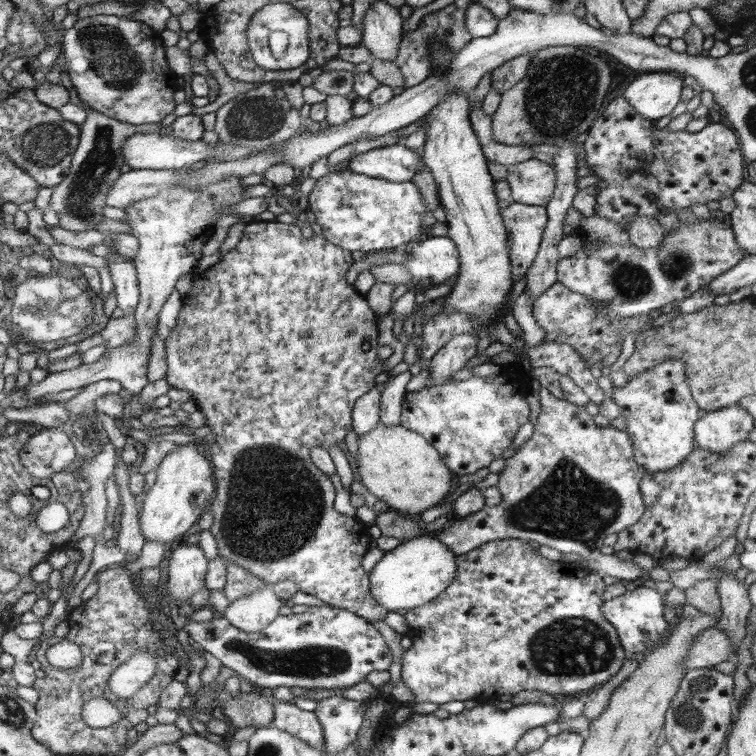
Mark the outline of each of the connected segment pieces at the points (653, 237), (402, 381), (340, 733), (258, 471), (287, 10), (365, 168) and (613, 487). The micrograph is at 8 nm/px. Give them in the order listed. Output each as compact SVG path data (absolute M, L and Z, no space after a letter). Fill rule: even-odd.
M635 216L624 228L629 234L630 243L640 249L658 248L667 234L657 219L649 216Z
M404 371L388 381L381 400L379 419L382 424L400 425L402 405L407 392L406 384L410 382L410 378L412 378L411 373Z
M333 693L317 702L313 711L322 725L324 754L340 752L356 742L367 705L364 701L350 700Z
M280 221L248 222L243 230L243 236L234 249L210 268L192 272L192 289L184 297L178 296L181 309L177 323L172 329L166 344L167 375L165 379L171 387L186 390L192 394L197 410L206 417L206 424L211 432L216 434L216 442L210 447L210 456L213 472L216 479L216 496L212 500L209 510L213 514L212 527L209 529L216 539L219 556L232 561L234 565L244 568L253 576L260 578L268 585L274 585L284 580L290 580L298 586L299 591L315 596L322 602L334 608L347 609L370 622L385 621L390 613L380 605L372 594L371 573L364 568L364 560L368 560L368 552L372 552L372 544L376 544L377 532L364 523L364 520L350 517L332 508L334 502L334 484L330 482L327 473L321 470L311 459L311 450L316 446L323 446L324 442L342 442L348 434L348 426L353 422L350 414L363 395L374 389L376 376L382 372L382 360L378 358L378 328L376 328L376 314L372 312L370 302L364 300L347 281L347 272L354 266L351 251L332 244L327 237L313 235L304 238L300 227Z
M273 2L267 4L264 8L254 13L252 20L247 28L248 50L252 54L252 58L258 66L266 68L266 70L292 70L298 69L308 58L310 58L310 49L308 49L308 21L306 17L291 4L285 2ZM276 30L281 30L288 34L288 45L284 58L274 58L268 44L268 36Z
M406 145L378 147L348 159L348 171L395 182L410 182L424 167L423 155Z
M532 367L532 377L539 380L541 413L534 422L533 435L520 446L514 455L507 458L506 465L499 472L497 487L502 495L502 502L496 506L486 506L482 510L464 516L454 525L435 533L440 542L448 546L456 556L468 554L476 548L494 540L519 539L533 540L542 546L558 550L562 554L574 552L581 556L590 573L600 577L611 576L616 580L632 582L649 578L649 572L632 562L618 558L616 554L604 555L601 548L609 534L616 534L632 527L643 515L643 498L639 489L645 473L643 465L635 459L634 441L626 431L611 426L594 426L594 417L584 407L578 408L566 399L558 399L548 391L552 382L561 374L550 367Z

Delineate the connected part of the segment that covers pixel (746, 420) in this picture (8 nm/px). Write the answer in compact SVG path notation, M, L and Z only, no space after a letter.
M740 404L702 414L696 421L696 442L710 452L728 452L739 442L749 442L754 417Z

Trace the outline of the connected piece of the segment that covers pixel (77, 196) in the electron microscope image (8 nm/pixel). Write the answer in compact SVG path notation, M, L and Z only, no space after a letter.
M91 107L87 114L86 121L79 126L82 135L71 162L71 170L59 187L53 188L48 206L49 210L56 212L59 218L58 226L68 232L94 230L99 222L106 219L102 215L104 207L107 206L104 201L108 191L121 175L120 167L125 164L123 145L126 139L136 133L160 133L162 129L160 124L132 125L119 122Z

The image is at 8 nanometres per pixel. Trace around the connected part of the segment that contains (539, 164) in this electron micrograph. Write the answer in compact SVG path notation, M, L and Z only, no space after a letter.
M536 158L508 165L505 179L513 202L528 206L544 206L553 198L556 183L555 168Z

